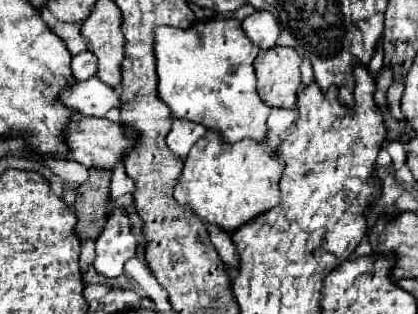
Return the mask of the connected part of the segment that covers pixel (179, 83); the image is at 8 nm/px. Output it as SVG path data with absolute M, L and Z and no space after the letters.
M209 20L209 22L195 22L187 30L159 26L155 38L155 56L157 56L157 76L159 76L159 96L169 106L171 116L177 120L189 120L195 124L203 124L209 130L215 130L223 142L235 144L239 140L255 140L261 142L269 128L267 116L269 106L261 102L255 90L255 58L259 54L259 46L253 46L249 38L245 38L239 20Z

